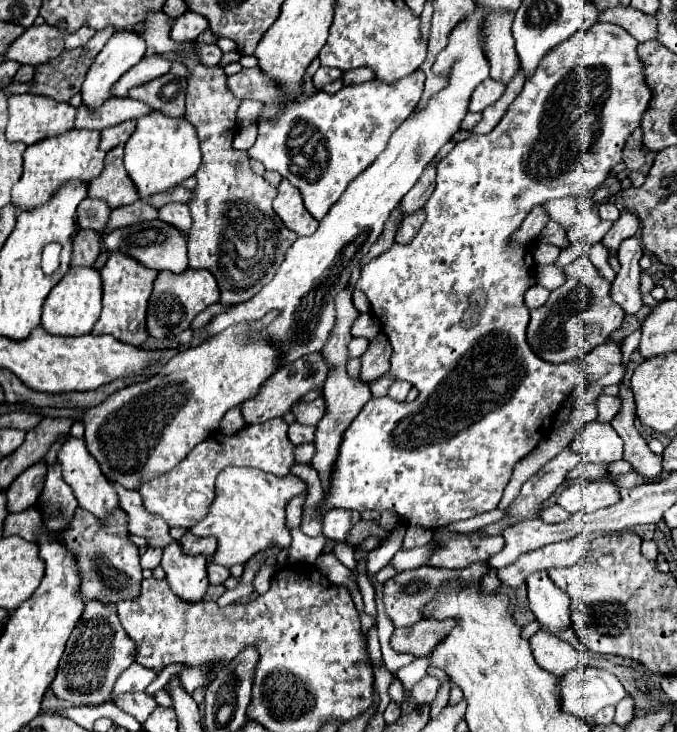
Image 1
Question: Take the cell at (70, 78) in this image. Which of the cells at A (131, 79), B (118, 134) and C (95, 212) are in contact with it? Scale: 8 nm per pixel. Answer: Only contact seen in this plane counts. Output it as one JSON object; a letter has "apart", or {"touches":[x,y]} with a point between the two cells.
{"A":"apart","B":"apart","C":"apart"}

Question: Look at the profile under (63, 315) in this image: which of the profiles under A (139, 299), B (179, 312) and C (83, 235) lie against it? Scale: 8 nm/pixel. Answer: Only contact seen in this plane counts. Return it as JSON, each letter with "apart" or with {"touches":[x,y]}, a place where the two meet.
{"A":{"touches":[101,299]},"B":"apart","C":{"touches":[82,266]}}

